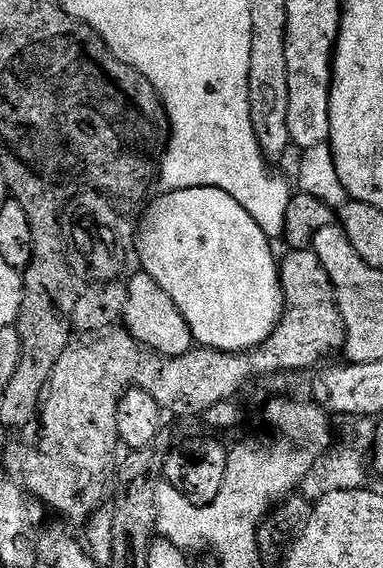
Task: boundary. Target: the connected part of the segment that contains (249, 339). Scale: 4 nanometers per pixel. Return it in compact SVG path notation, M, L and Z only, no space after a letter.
M191 187L181 191L160 193L160 196L145 209L144 216L140 219L140 228L137 229L136 235L134 234L134 255L137 260L140 258L140 263L144 266L141 267L143 274L154 277L154 281L158 281L158 285L162 285L162 289L166 289L166 293L170 293L170 301L174 301L174 305L178 305L178 313L182 313L182 317L186 317L186 325L190 325L193 340L199 346L209 347L215 351L235 351L237 353L255 351L272 336L274 329L280 324L286 304L284 290L280 284L280 264L277 256L272 256L272 247L274 247L273 240L266 237L266 233L258 225L258 221L254 221L254 217L250 217L250 213L246 213L246 209L242 209L242 205L238 205L238 201L234 201L234 197L230 197L230 193L213 187Z

